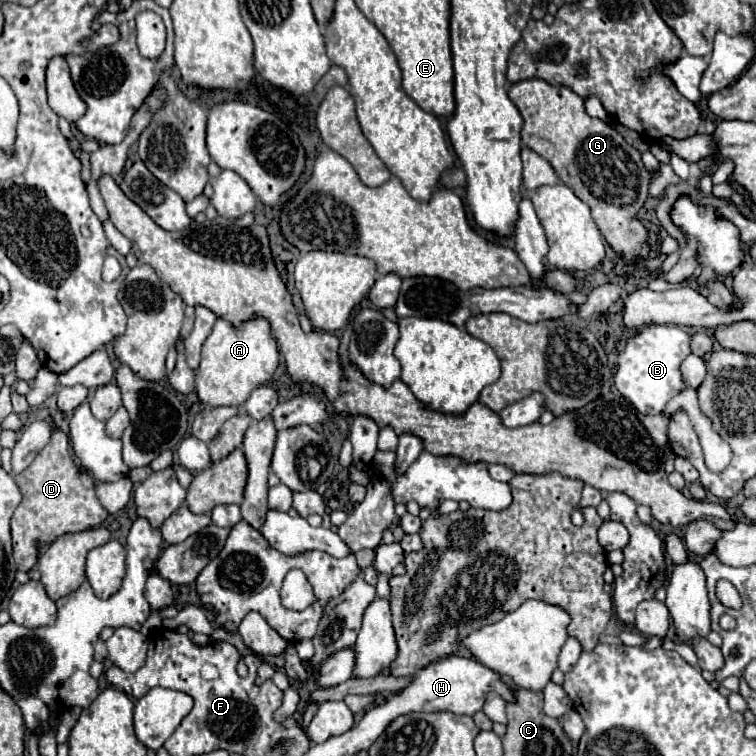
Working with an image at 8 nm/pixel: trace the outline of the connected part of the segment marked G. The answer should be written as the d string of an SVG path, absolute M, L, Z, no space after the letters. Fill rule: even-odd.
M540 78L522 80L510 86L510 100L524 118L522 142L548 160L558 178L590 206L592 218L612 246L626 262L648 254L648 232L636 220L636 212L648 198L652 172L642 164L640 152L632 148L606 122L592 118L584 110L584 100L566 86L552 86Z

